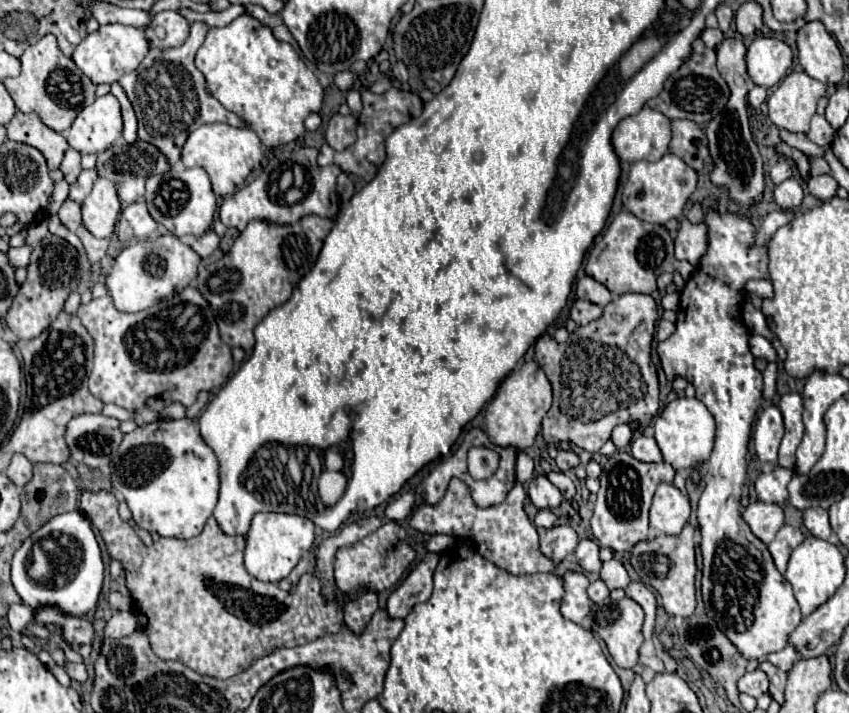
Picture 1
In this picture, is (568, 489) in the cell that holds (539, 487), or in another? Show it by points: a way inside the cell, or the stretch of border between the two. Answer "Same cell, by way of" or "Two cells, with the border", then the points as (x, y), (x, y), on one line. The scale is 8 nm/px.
Two cells, with the border (546, 475), (549, 481), (561, 491), (565, 503)

